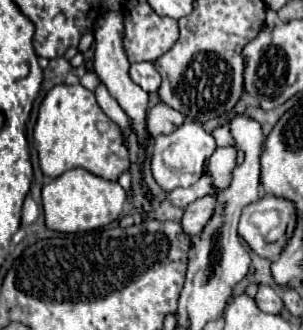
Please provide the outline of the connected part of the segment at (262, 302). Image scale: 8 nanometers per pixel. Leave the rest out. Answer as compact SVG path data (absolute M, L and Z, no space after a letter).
M259 286L259 292L255 296L257 300L257 306L263 310L263 312L269 312L269 314L281 314L283 310L283 300L281 296L269 288L269 286Z

